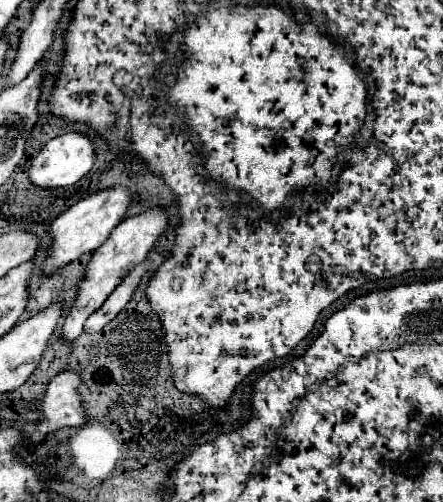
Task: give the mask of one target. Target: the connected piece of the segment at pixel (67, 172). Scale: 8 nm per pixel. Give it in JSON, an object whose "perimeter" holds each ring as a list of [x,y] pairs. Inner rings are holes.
{"perimeter":[[[69,131],[45,143],[41,153],[33,159],[29,177],[37,187],[45,187],[45,189],[75,185],[79,179],[83,179],[91,171],[91,167],[95,165],[95,159],[97,159],[97,153],[89,135],[79,131]]]}

